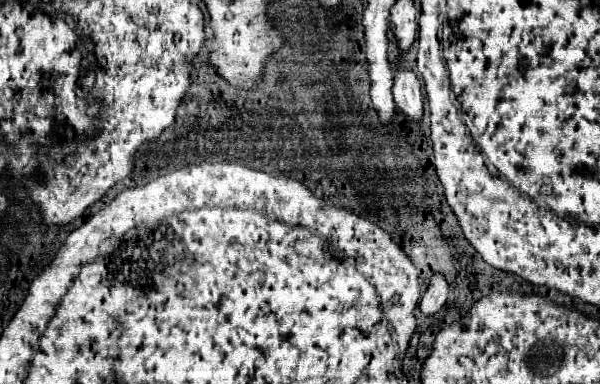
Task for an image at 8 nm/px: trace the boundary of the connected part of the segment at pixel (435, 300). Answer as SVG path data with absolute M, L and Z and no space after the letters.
M433 275L429 289L425 291L425 295L419 301L419 311L423 315L435 315L445 305L447 293L449 293L449 285L443 279L443 275Z

